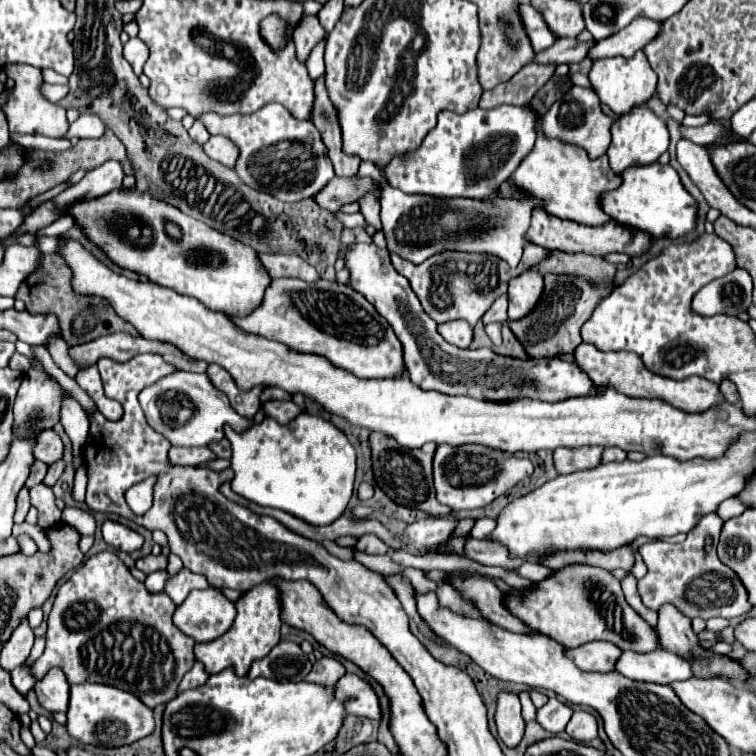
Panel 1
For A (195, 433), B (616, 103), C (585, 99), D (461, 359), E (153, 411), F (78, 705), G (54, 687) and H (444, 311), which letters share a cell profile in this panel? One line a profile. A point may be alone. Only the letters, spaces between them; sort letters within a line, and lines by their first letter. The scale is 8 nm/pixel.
A E
B
C
D
F
G
H

